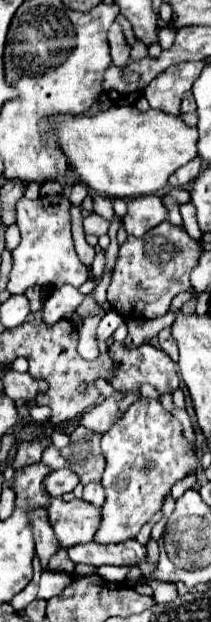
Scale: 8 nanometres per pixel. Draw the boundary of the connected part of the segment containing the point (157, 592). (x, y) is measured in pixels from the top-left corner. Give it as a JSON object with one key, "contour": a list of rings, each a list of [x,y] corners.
{"contour":[[[149,581],[153,587],[153,599],[155,603],[169,603],[177,597],[177,587],[173,583],[163,583],[163,581]]]}

